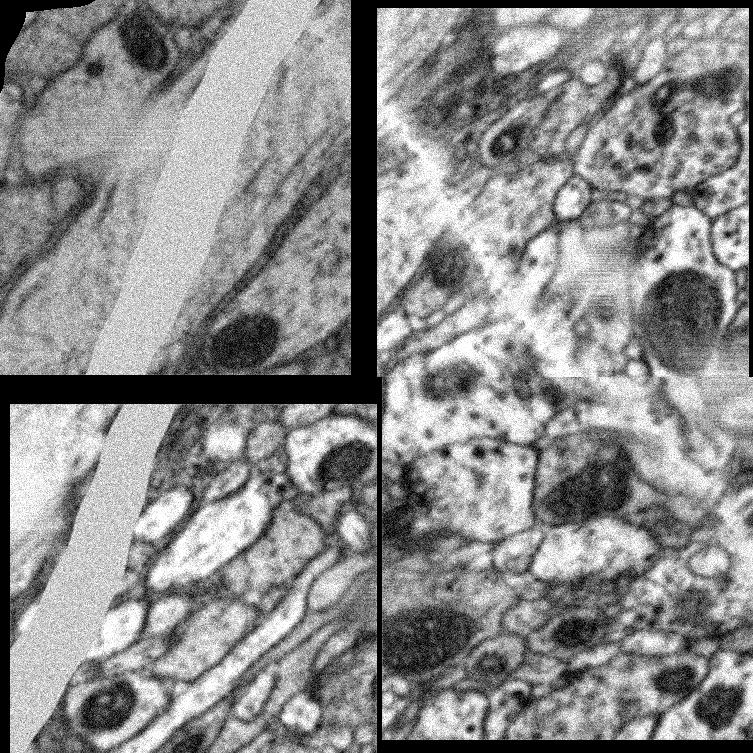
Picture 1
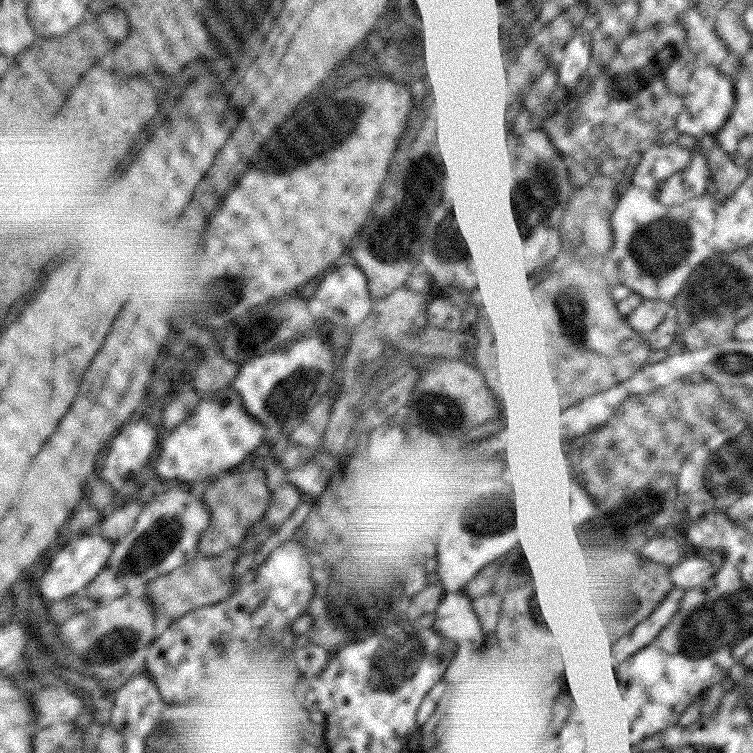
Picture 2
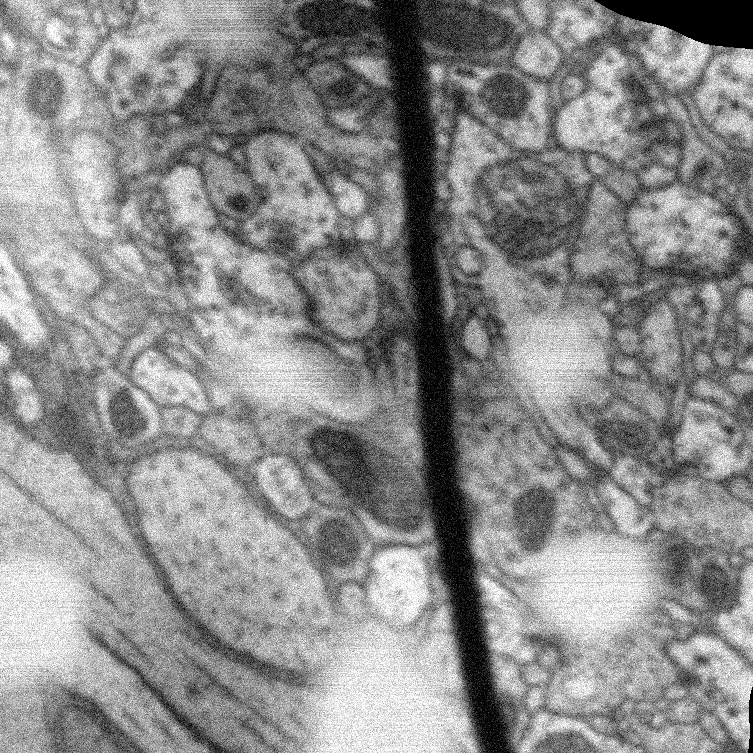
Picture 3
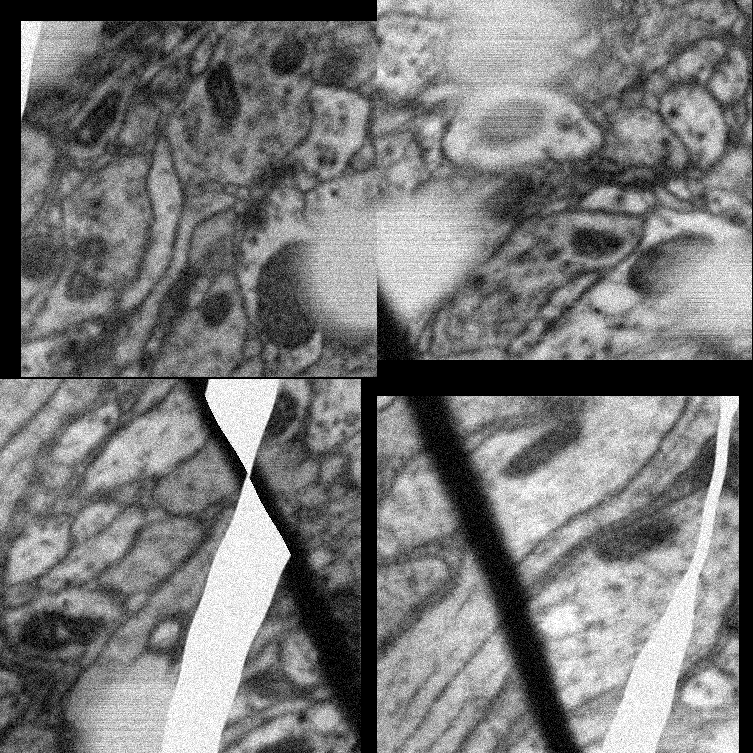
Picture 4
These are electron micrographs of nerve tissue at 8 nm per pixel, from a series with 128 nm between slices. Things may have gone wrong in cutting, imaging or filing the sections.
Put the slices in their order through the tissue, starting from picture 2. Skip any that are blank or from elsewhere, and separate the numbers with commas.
2, 4, 1, 3

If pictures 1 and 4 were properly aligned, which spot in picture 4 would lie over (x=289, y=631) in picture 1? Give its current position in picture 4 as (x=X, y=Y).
(x=212, y=543)

